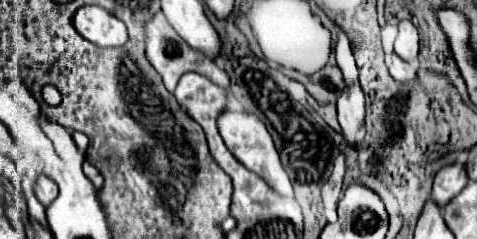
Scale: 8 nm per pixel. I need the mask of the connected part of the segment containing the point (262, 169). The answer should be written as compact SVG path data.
M226 110L218 118L218 128L220 128L220 136L224 138L224 144L234 154L234 158L238 158L248 170L252 170L254 174L258 174L276 194L286 196L286 198L294 196L292 182L290 182L284 166L280 164L280 156L278 156L278 152L274 148L270 132L260 122L260 118L256 118L254 114L242 114L242 112L230 112L230 110Z

